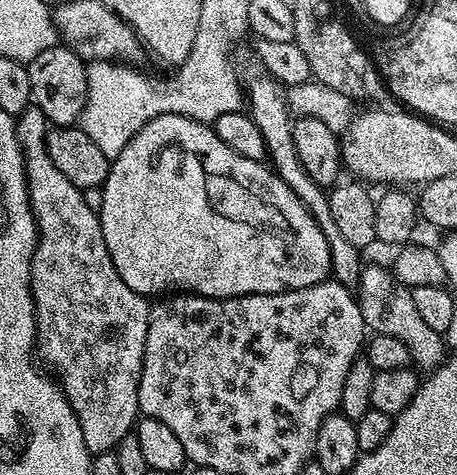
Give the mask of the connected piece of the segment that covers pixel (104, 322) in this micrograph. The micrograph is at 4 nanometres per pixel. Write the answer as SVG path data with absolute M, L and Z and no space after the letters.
M31 105L17 116L16 126L22 161L26 165L24 187L28 192L32 218L38 224L38 237L29 269L36 320L36 355L51 367L49 370L56 376L58 386L76 413L84 433L84 445L91 456L104 455L113 452L118 442L135 430L140 418L138 390L151 304L147 296L128 289L128 285L124 285L124 277L116 273L108 245L104 245L99 212L90 208L86 200L89 198L82 188L72 185L72 181L68 181L68 177L52 165L52 157L48 157L46 148L48 122L44 113Z

